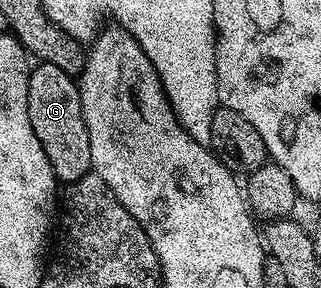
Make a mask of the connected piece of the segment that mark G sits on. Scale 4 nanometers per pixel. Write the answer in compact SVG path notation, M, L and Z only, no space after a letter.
M49 62L33 65L28 76L28 111L30 128L34 128L34 136L38 136L38 144L42 144L42 152L46 152L46 160L50 160L57 179L67 184L90 173L90 136L82 116L77 79Z

